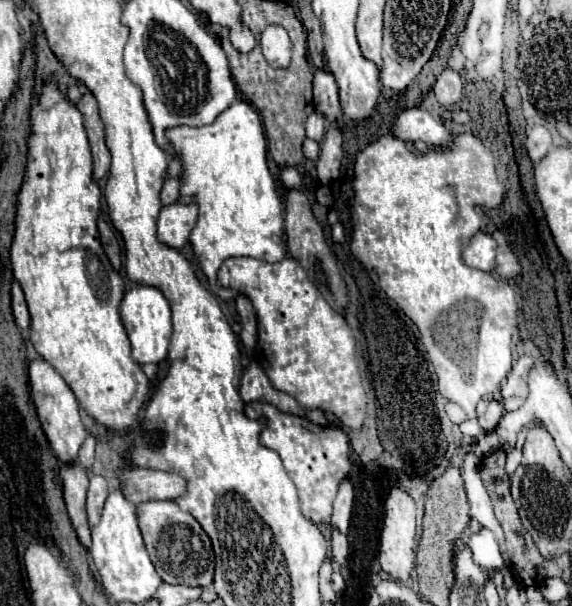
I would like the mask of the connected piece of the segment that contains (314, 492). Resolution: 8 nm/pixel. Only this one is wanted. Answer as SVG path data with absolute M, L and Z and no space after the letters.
M248 403L246 415L250 419L266 419L266 429L260 433L260 443L274 449L290 479L298 489L298 499L303 515L314 523L330 523L332 501L338 493L338 483L350 473L350 443L342 429L300 429L300 417L282 413L268 403Z

